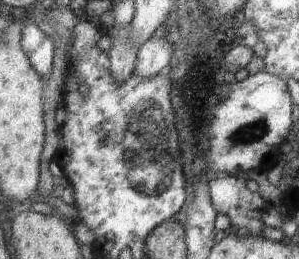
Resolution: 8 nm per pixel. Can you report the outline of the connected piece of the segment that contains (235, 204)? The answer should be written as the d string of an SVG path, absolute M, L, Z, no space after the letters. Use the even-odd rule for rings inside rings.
M229 176L222 177L215 180L209 181L209 197L211 199L211 204L215 209L216 213L224 213L229 217L230 225L235 225L236 227L246 227L250 231L250 236L258 236L258 231L264 227L263 223L259 220L261 218L261 213L266 208L270 207L268 203L263 201L263 199L256 192L250 192L246 188L246 180Z

